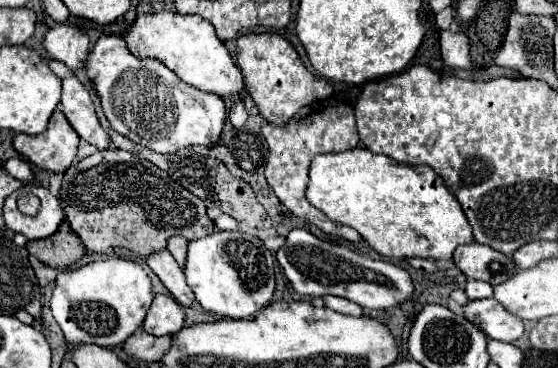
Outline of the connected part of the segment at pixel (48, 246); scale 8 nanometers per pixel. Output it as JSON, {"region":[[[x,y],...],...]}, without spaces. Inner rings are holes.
{"region":[[[68,221],[60,225],[52,237],[38,239],[38,241],[28,241],[26,249],[30,255],[38,257],[42,263],[58,269],[66,269],[72,263],[80,261],[82,255],[86,253],[82,241],[76,237],[76,233],[70,229]]]}

